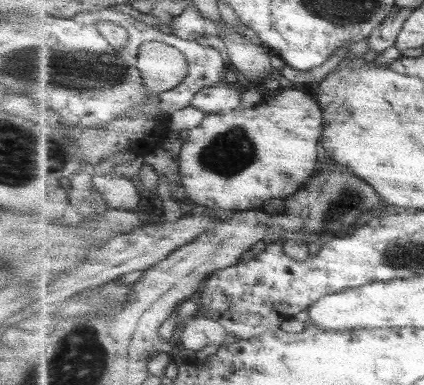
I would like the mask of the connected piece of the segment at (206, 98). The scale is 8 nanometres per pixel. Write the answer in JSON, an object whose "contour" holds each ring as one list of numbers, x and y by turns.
{"contour":[[219,84,204,88,193,99,192,106,206,112,221,114,239,109,243,94,233,84]]}

